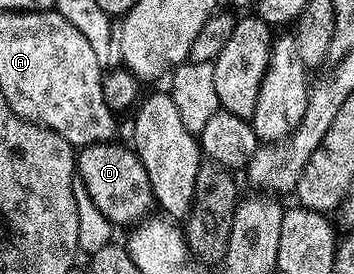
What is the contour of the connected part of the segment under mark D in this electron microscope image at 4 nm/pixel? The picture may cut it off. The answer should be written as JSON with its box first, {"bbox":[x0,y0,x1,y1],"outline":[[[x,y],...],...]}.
{"bbox":[76,142,155,228],"outline":[[[118,142],[93,143],[81,148],[76,155],[76,175],[84,189],[88,189],[88,197],[92,197],[96,209],[100,209],[100,213],[104,213],[110,223],[119,228],[129,228],[151,214],[150,207],[155,206],[155,201],[148,173],[144,173],[140,157],[133,146],[126,144],[125,147]]]}

